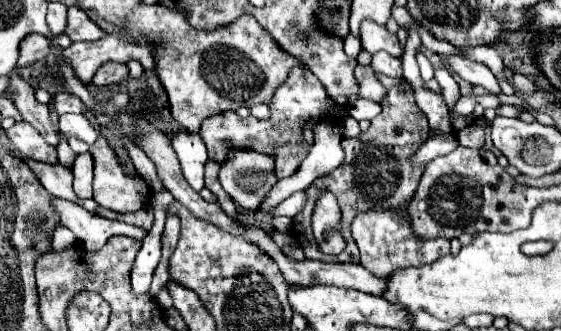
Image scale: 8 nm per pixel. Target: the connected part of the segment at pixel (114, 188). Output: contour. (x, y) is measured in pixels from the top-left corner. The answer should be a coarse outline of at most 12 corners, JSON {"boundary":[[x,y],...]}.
{"boundary":[[107,138],[91,146],[95,200],[127,214],[147,208],[153,190],[125,174]]}

